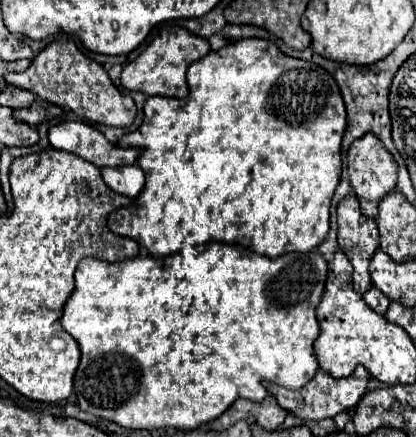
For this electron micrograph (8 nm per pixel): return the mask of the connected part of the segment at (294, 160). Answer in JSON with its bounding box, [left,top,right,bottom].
[108,39,346,257]

